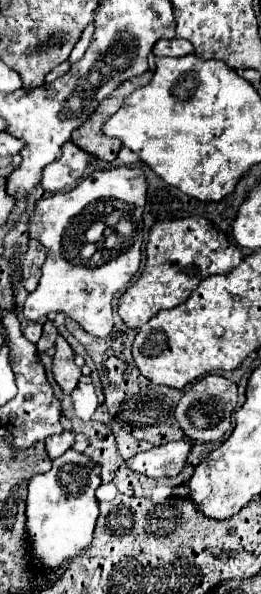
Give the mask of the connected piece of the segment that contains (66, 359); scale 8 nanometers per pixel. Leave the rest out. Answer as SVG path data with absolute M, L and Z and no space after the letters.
M62 336L56 338L56 354L54 354L52 372L58 386L64 390L64 394L70 394L76 388L78 378L82 376L80 368L74 364L74 352Z

